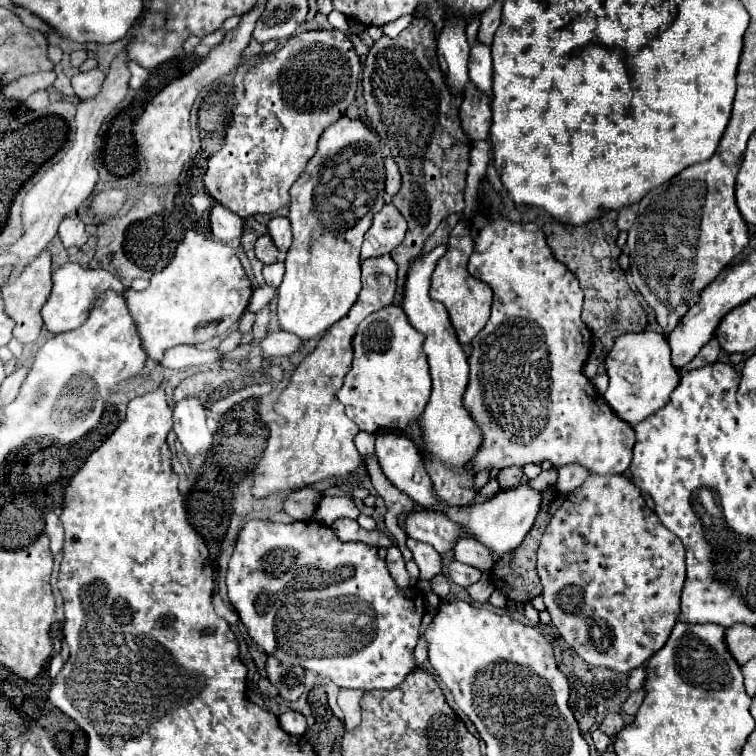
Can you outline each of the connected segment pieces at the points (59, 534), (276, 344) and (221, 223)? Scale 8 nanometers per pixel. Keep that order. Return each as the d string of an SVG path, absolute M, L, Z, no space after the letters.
M50 512L46 516L46 534L50 536L52 554L58 554L62 550L62 544L64 544L64 528L62 528L60 518L54 512Z
M272 332L260 344L260 348L262 348L262 352L264 352L266 358L290 356L300 346L302 346L302 340L296 334L290 334L290 332Z
M216 204L212 214L210 214L210 228L212 228L212 234L218 238L218 240L234 240L234 238L240 238L242 236L242 222L240 218L232 216L228 208Z

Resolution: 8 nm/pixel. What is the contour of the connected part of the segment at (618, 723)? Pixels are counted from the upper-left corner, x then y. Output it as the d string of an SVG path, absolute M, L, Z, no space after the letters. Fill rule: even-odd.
M606 714L604 722L600 724L600 730L606 732L608 736L616 736L624 728L624 724L626 724L626 720L620 714Z

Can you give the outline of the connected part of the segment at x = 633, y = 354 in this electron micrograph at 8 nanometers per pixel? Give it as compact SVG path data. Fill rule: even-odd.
M630 332L622 334L614 340L606 356L606 374L610 378L610 386L604 394L610 408L620 416L624 422L636 426L656 410L660 410L672 390L678 386L678 372L670 362L670 348L662 334L658 332Z

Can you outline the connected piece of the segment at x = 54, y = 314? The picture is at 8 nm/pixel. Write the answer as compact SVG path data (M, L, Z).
M66 262L60 268L56 268L52 272L52 282L54 282L52 294L40 310L40 314L44 318L44 328L52 334L68 332L68 330L74 330L74 328L82 326L86 322L98 294L102 294L104 290L116 290L118 294L124 292L122 282L116 276L112 276L110 272L106 272L102 268L98 268L98 270L82 268L80 264L74 264L74 262Z

